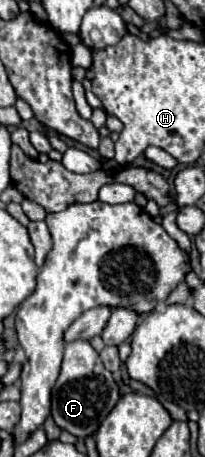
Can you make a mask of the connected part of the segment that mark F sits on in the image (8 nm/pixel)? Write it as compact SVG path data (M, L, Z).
M73 340L65 348L59 378L51 390L51 416L61 430L75 434L77 438L93 436L105 416L119 400L119 386L111 372L105 370L99 354L87 340Z

